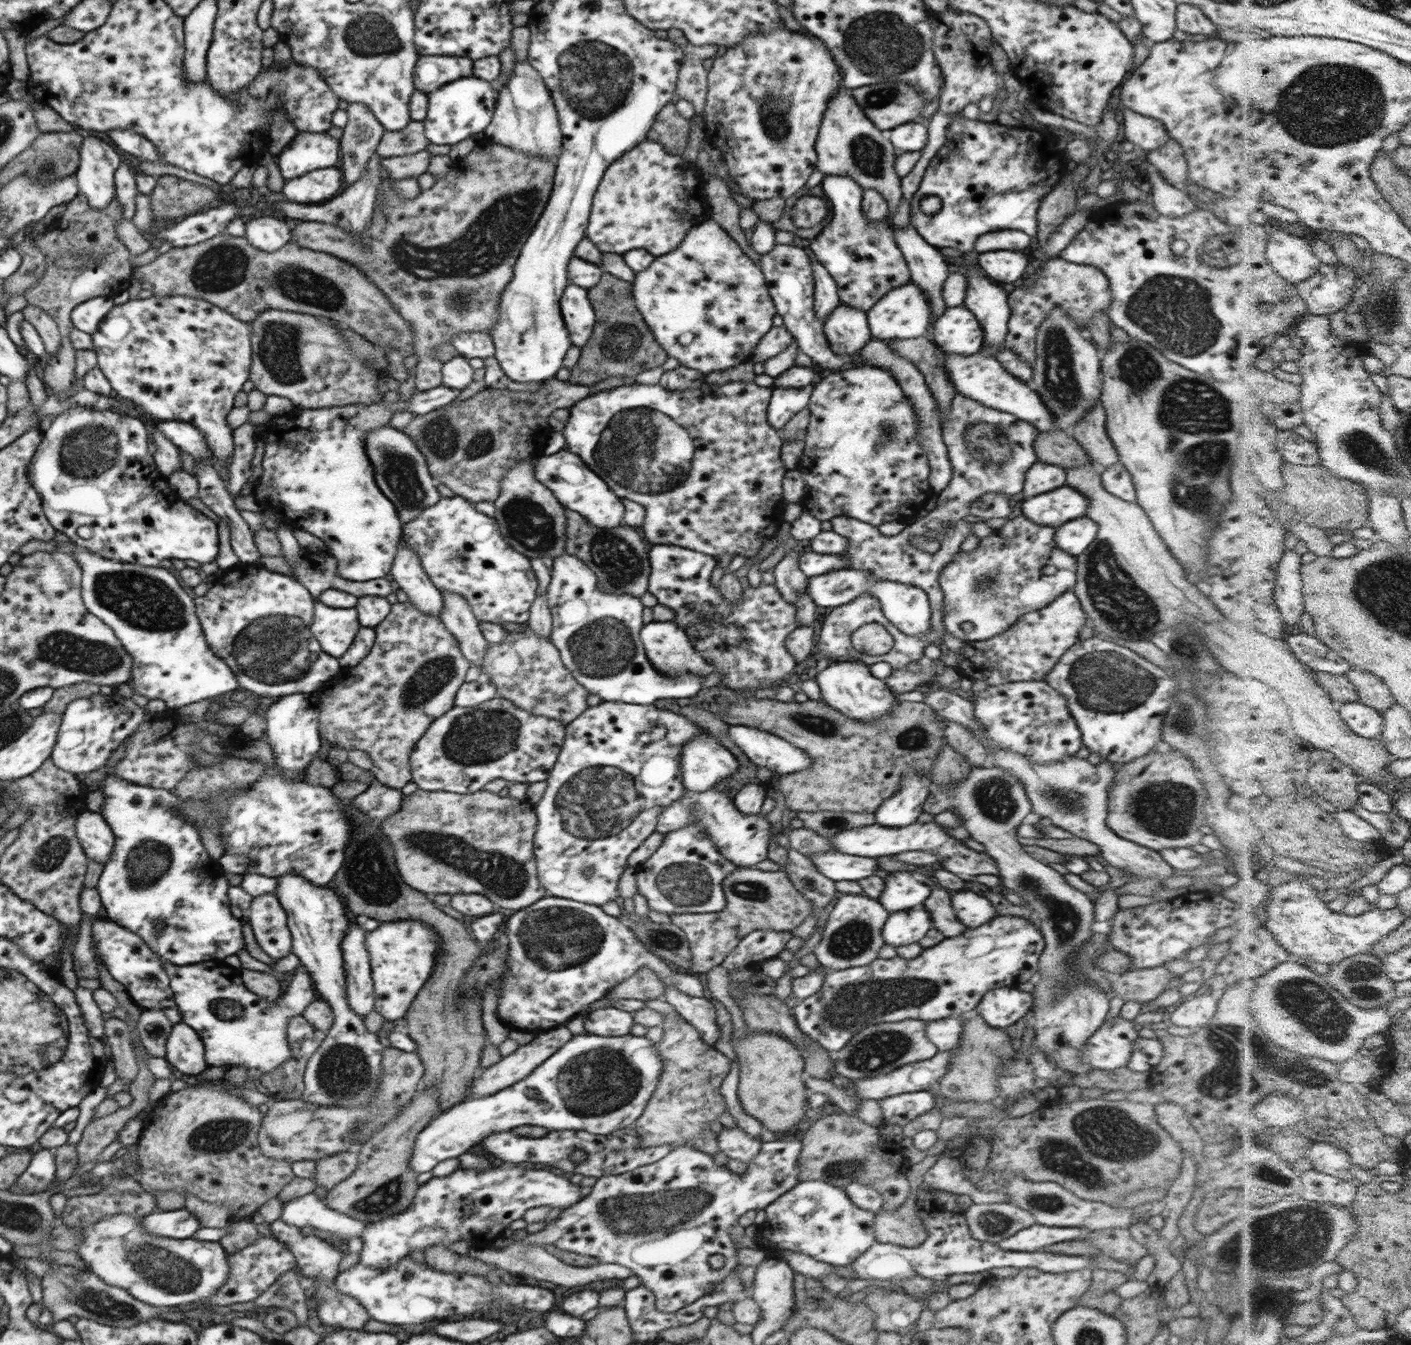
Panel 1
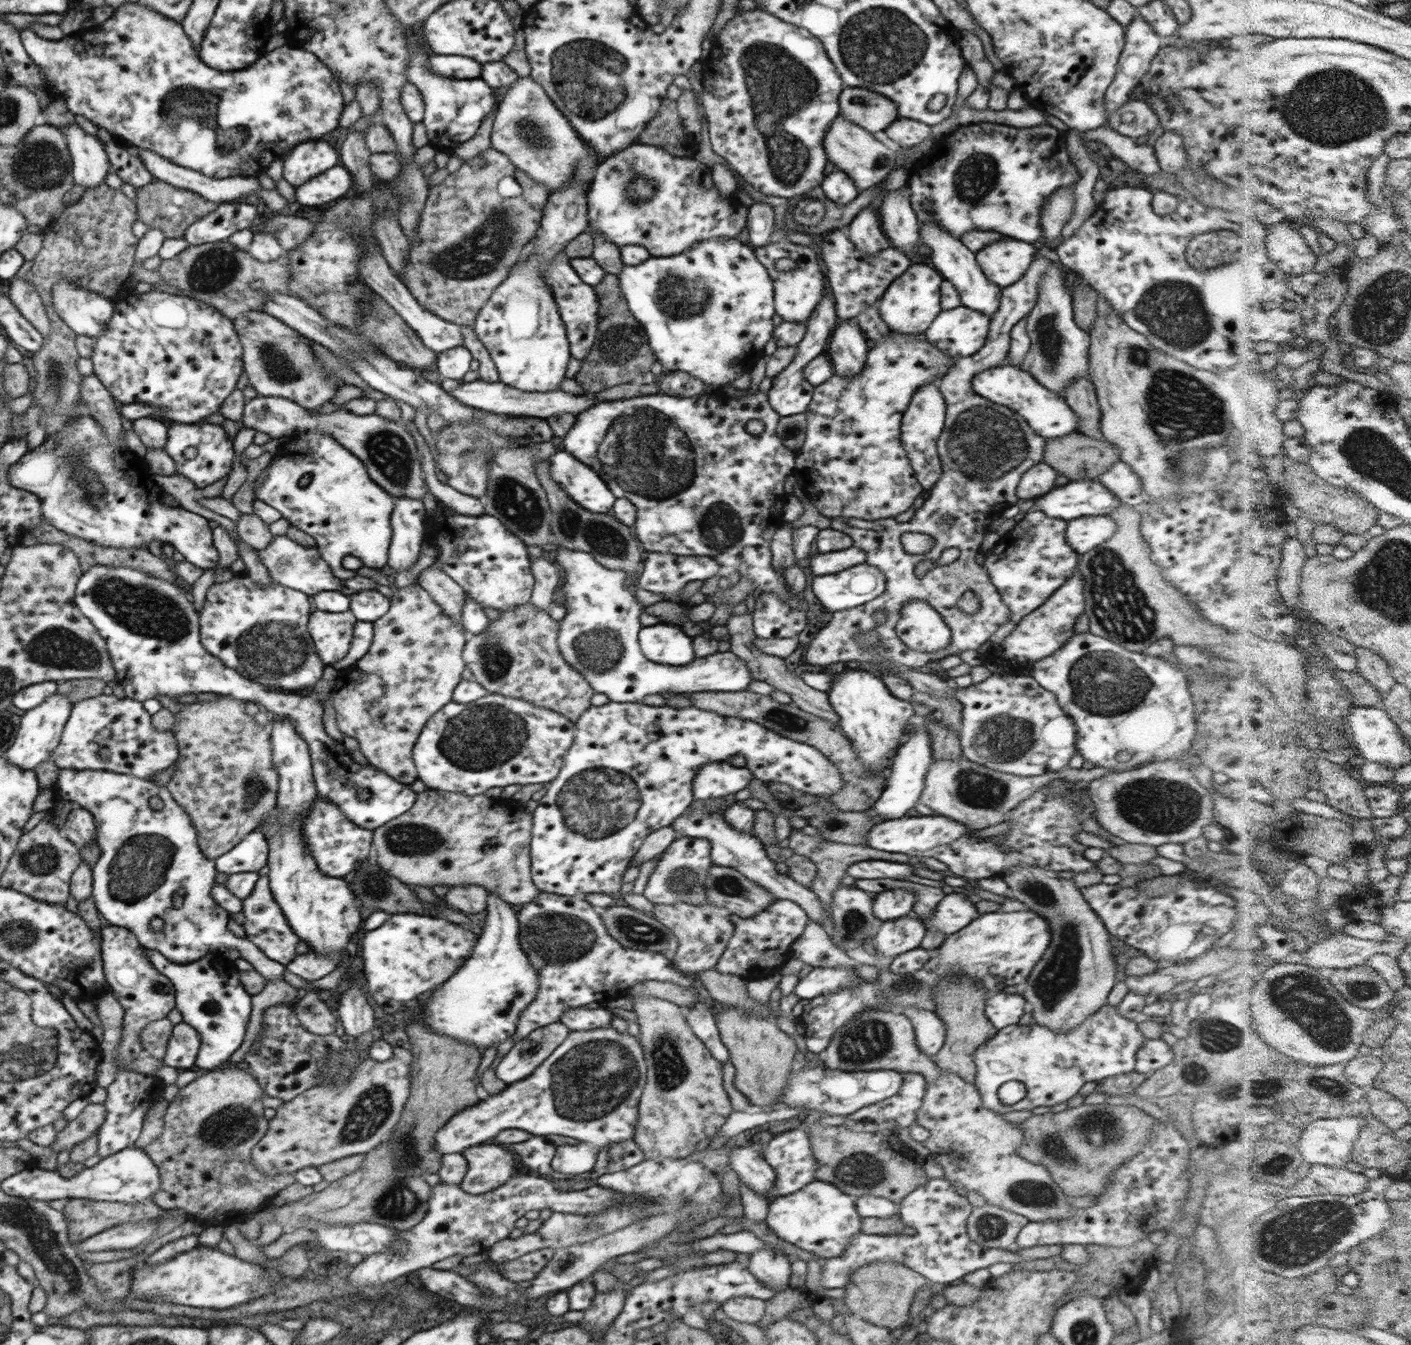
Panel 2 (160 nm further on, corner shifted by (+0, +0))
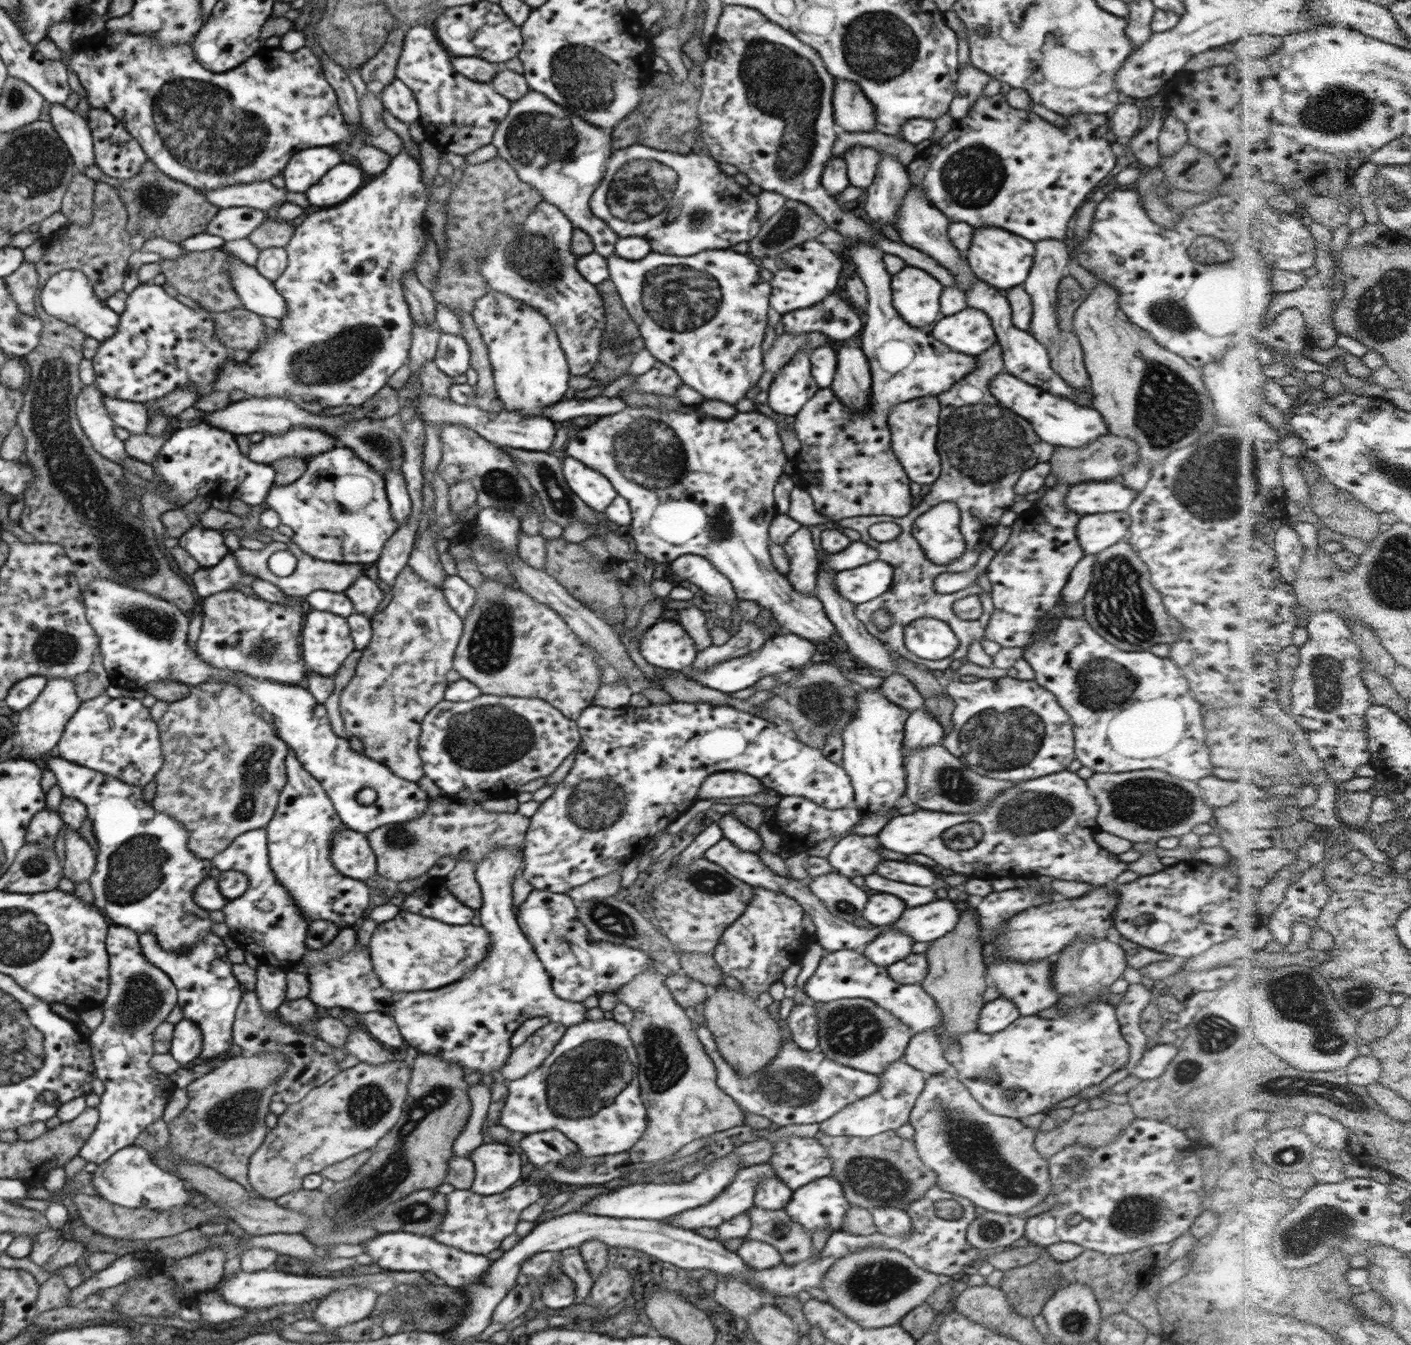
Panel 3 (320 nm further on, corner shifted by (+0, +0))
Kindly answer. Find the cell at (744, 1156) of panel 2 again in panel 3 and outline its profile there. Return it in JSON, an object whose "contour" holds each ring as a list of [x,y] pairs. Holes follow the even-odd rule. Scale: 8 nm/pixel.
{"contour":[[[777,1175],[765,1176],[756,1187],[753,1204],[764,1210],[780,1210],[790,1202],[793,1190]]]}

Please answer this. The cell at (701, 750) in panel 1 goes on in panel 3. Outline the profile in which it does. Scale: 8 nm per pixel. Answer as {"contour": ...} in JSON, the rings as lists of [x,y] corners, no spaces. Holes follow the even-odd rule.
{"contour":[[[723,770],[704,780],[698,791],[698,799],[756,796],[764,789],[758,778],[736,770]]]}

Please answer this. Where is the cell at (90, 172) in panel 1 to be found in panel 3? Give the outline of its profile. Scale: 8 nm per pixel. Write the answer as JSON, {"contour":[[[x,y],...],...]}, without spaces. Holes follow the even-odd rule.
{"contour":[[[51,104],[48,107],[50,122],[56,129],[60,140],[65,144],[74,166],[82,173],[88,166],[96,165],[94,161],[93,133],[88,126],[87,119],[64,104]]]}

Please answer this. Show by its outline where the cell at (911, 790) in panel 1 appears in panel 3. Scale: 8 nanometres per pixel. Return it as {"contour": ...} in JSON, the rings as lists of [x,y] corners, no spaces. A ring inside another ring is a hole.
{"contour":[[[926,707],[913,710],[905,722],[904,760],[920,747],[940,745],[944,734],[945,728]]]}

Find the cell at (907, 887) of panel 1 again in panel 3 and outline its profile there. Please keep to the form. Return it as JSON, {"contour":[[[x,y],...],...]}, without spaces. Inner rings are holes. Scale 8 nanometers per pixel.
{"contour":[[[876,893],[869,896],[868,902],[862,911],[863,917],[873,926],[890,926],[901,917],[907,904],[888,893]]]}

